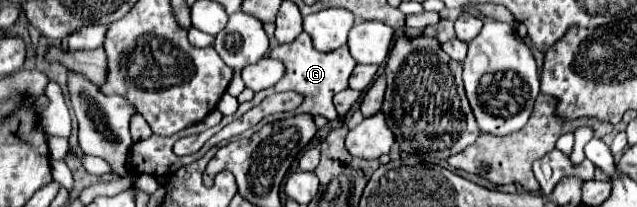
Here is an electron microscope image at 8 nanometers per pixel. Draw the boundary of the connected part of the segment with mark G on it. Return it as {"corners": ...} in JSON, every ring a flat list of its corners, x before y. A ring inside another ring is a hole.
{"corners":[[302,32,294,42,290,42,290,44,278,44,276,48,272,48,272,50,270,50,270,56,276,58,276,60,280,60,280,62,286,66,286,72,284,72,282,80,278,80,272,88,266,88,266,90,258,92,250,102,240,104,238,110,236,110,236,114,224,116,218,126,214,126,214,128,210,128,210,130,206,130,206,132,202,132,202,134,196,134,196,136,180,138,180,140,174,144,174,148,202,148,204,142,206,142,210,136,214,136,218,130,222,130,226,124,230,124,232,120,240,118,240,116,242,116,244,112,248,112,252,106,258,106,266,96,270,96,270,94,274,94,274,92,284,92,284,90,296,90,296,92,304,94,302,108,298,108,296,114,310,114,310,116,322,114,322,116,326,116,328,120,338,118,338,112,336,112,336,108,334,108,334,104,332,104,332,98,334,98,334,94,338,94,340,90,348,88,348,78,350,78,350,74,352,74,352,70,354,70,354,66,356,66,356,60,350,56,348,46,342,46,342,48,332,50,332,52,320,52,320,50,316,50,316,48,312,46,310,36,308,36,306,32]]}

